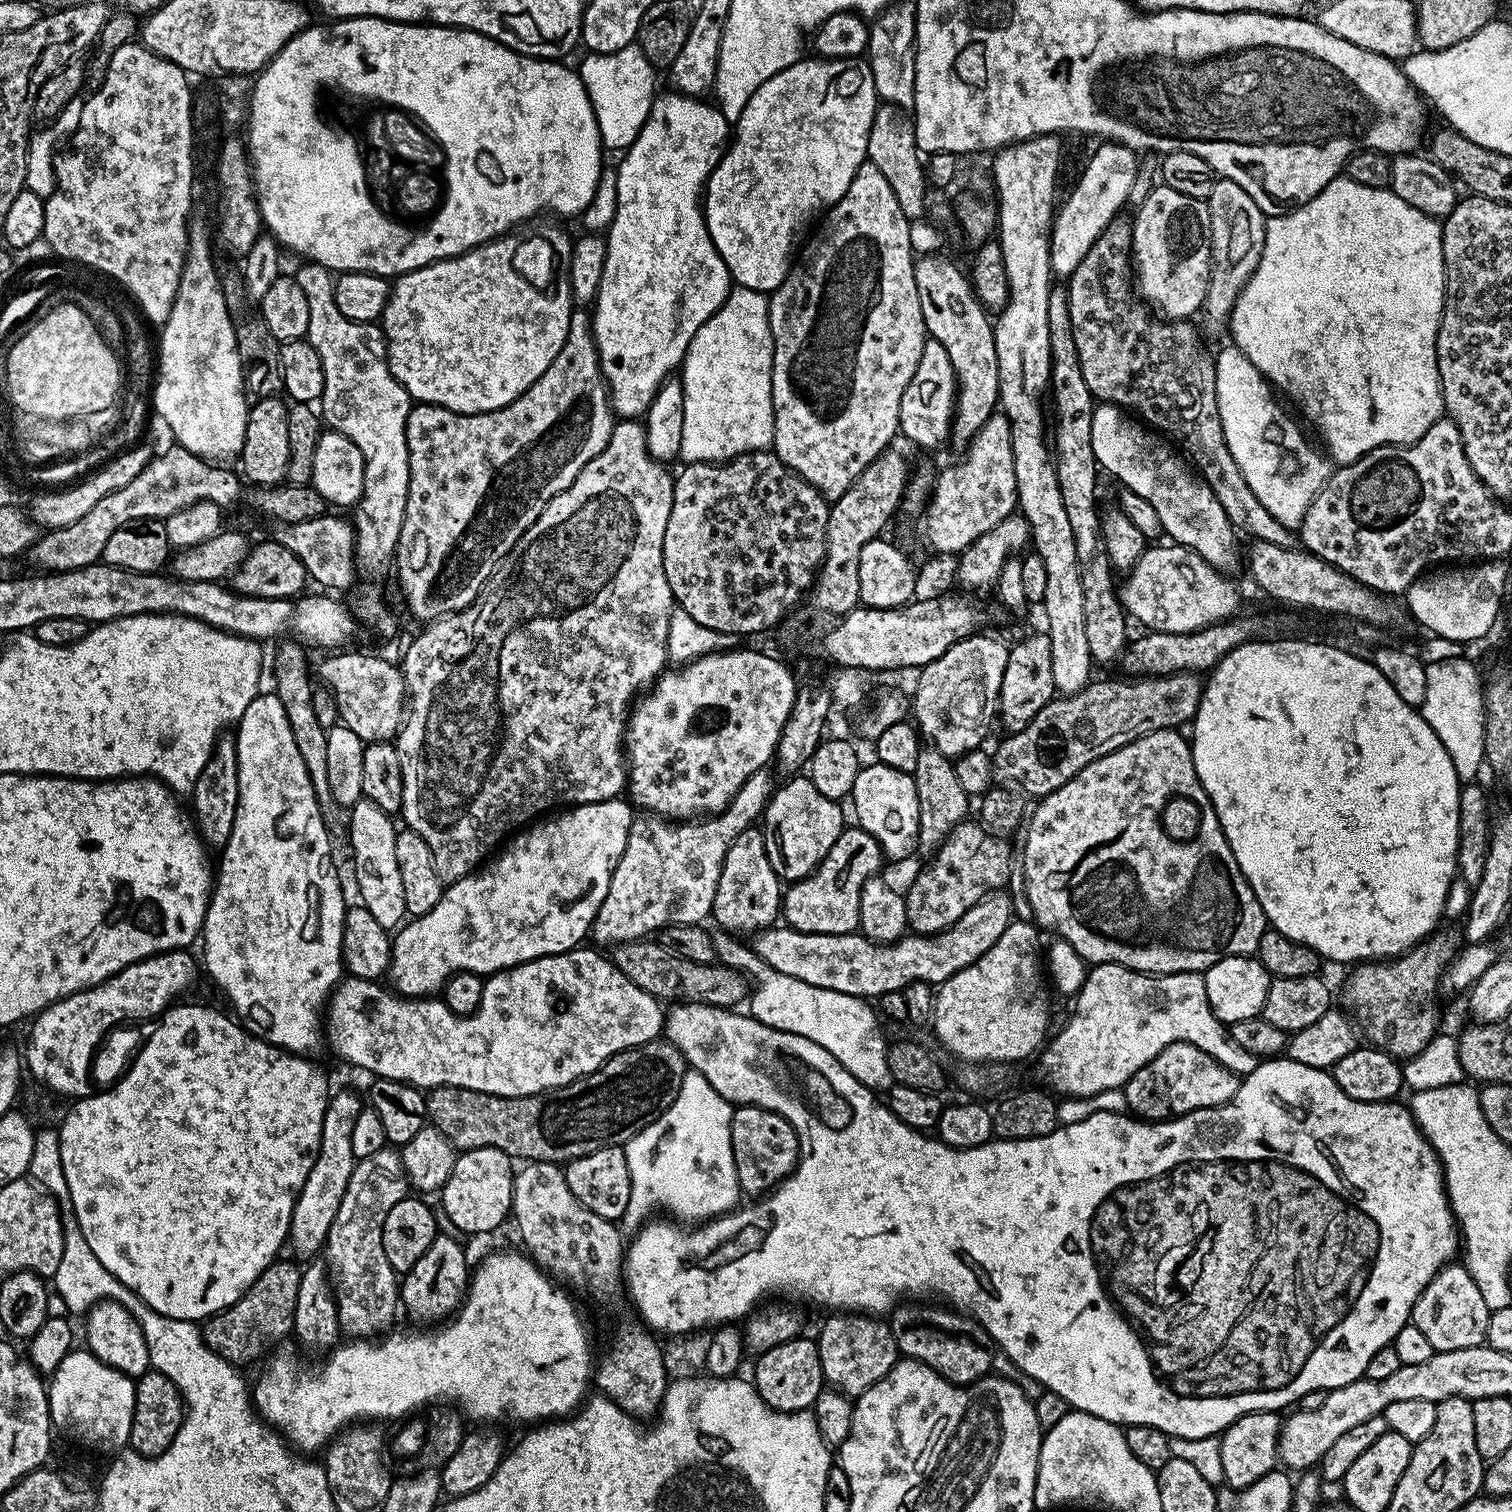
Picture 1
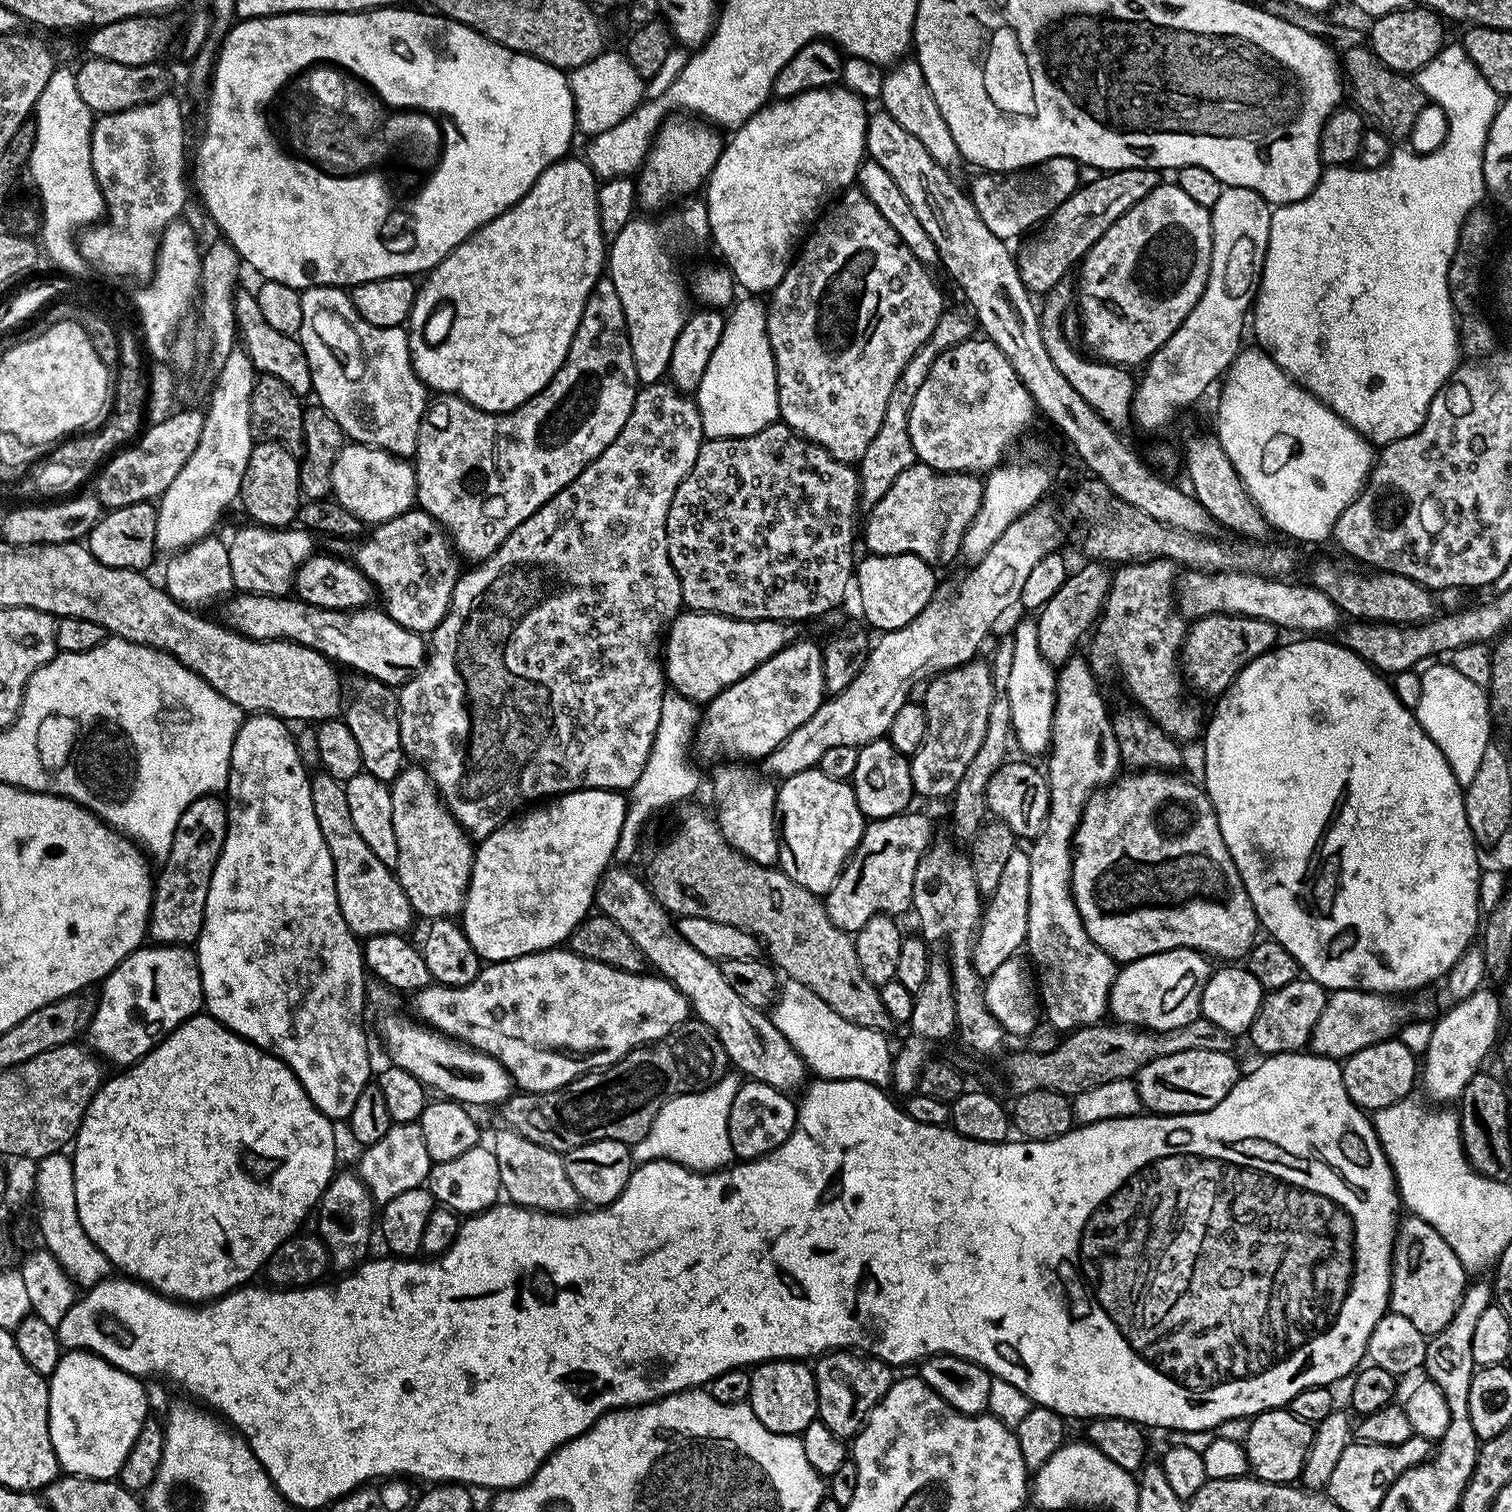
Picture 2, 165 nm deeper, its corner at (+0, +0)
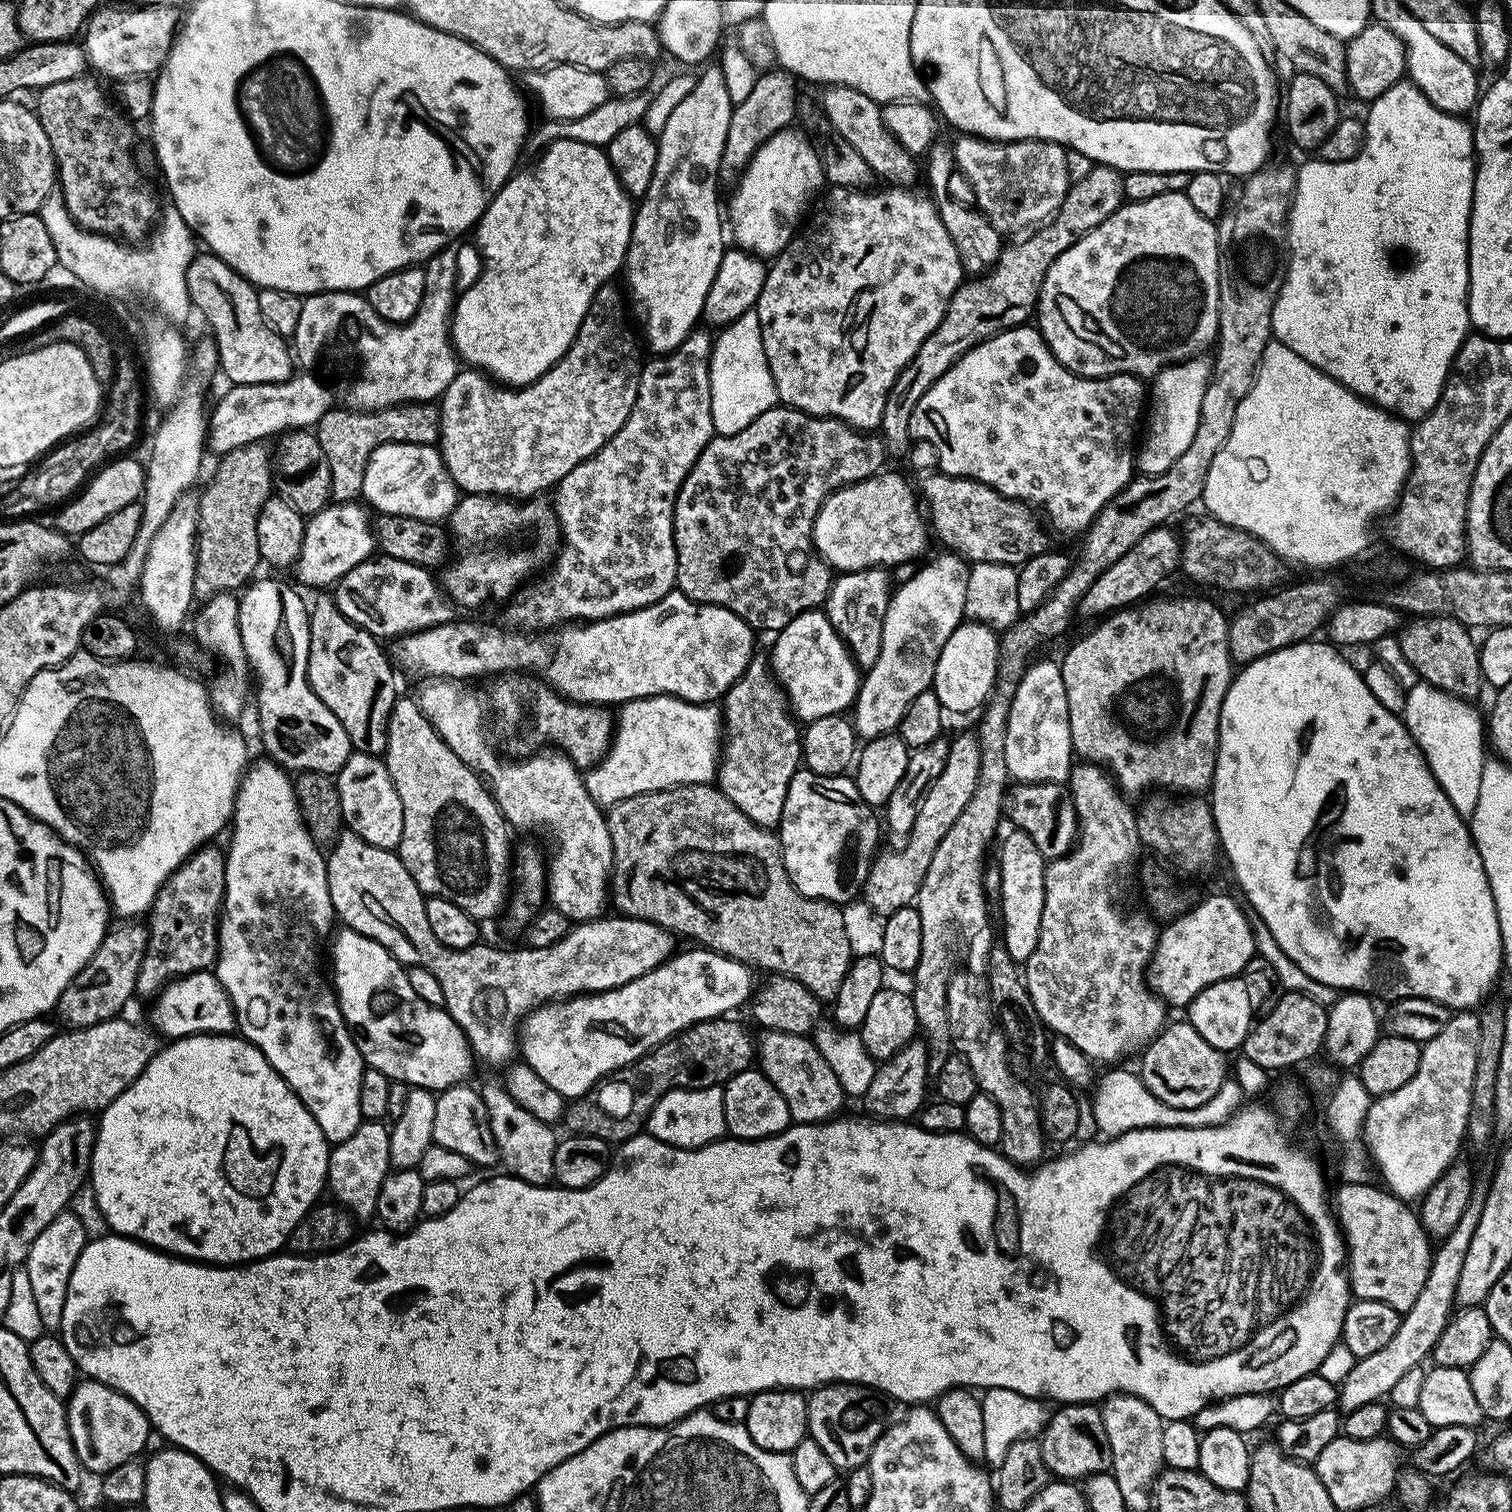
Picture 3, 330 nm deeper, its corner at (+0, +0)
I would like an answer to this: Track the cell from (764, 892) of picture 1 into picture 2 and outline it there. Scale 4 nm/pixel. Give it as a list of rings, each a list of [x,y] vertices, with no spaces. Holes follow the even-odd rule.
[[[728,767],[732,768],[722,769],[712,784],[721,808],[720,816],[718,815],[720,833],[731,848],[750,858],[750,862],[775,865],[780,859],[780,837],[776,814],[777,785],[768,778],[760,780],[761,773],[759,771],[756,773],[752,769],[755,767]]]

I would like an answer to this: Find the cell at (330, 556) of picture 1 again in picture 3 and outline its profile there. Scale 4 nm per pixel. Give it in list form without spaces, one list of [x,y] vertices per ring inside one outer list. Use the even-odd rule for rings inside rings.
[[[464,494],[457,499],[456,509],[446,518],[447,531],[455,543],[457,540],[460,544],[496,544],[499,540],[522,535],[527,528],[536,528],[536,541],[529,552],[499,552],[496,548],[476,548],[473,552],[462,553],[456,561],[453,559],[438,576],[444,595],[453,605],[480,608],[487,600],[511,601],[525,583],[523,580],[540,567],[543,569],[555,557],[562,537],[559,531],[553,530],[557,527],[553,501],[544,499],[548,498],[543,495],[497,498],[482,494]],[[548,528],[552,528],[552,532]]]

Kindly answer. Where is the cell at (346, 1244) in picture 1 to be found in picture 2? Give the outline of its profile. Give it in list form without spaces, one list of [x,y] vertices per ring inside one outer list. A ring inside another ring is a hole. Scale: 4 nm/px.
[[[419,1123],[393,1124],[386,1135],[378,1138],[378,1142],[367,1145],[360,1156],[358,1175],[364,1179],[373,1201],[377,1205],[390,1202],[390,1198],[398,1198],[406,1190],[421,1187],[427,1181],[433,1162],[430,1154],[426,1154],[426,1142],[422,1139],[422,1130]]]

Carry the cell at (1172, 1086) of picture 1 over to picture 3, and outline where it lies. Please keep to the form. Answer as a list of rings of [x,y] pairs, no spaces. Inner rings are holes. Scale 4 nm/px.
[[[1169,1023],[1160,1035],[1155,1036],[1148,1047],[1143,1049],[1139,1057],[1141,1060],[1138,1075],[1150,1090],[1150,1094],[1166,1102],[1166,1106],[1197,1108],[1210,1102],[1210,1098],[1218,1094],[1224,1081],[1229,1079],[1230,1064],[1224,1061],[1227,1060],[1225,1053],[1210,1046],[1210,1042],[1206,1042],[1206,1038],[1202,1038],[1202,1034],[1198,1034],[1192,1024],[1171,1024]]]

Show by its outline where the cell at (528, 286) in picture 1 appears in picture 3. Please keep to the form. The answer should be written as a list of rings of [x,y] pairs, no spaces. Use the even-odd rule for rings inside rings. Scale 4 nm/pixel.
[[[555,140],[553,144],[547,145],[535,160],[536,164],[530,165],[529,168],[521,167],[512,173],[512,177],[505,182],[502,190],[498,190],[498,194],[482,214],[480,223],[476,225],[474,235],[476,244],[480,247],[480,256],[484,259],[484,269],[481,270],[480,277],[465,292],[463,289],[459,293],[450,321],[452,347],[456,349],[457,357],[463,363],[464,360],[468,363],[465,365],[491,376],[493,380],[505,386],[533,384],[542,374],[546,374],[546,370],[550,370],[564,357],[566,350],[574,342],[578,326],[582,326],[582,318],[586,318],[590,302],[596,297],[600,286],[609,283],[615,277],[612,275],[623,269],[624,256],[627,254],[631,238],[634,200],[626,194],[626,190],[618,182],[616,171],[610,166],[604,148],[595,148],[586,142]]]

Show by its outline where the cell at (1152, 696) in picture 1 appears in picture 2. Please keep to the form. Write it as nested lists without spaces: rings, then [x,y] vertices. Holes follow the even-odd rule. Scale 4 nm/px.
[[[1214,614],[1193,619],[1187,625],[1184,646],[1179,655],[1187,687],[1201,697],[1220,697],[1247,664],[1277,647],[1276,635],[1276,625],[1262,618]]]

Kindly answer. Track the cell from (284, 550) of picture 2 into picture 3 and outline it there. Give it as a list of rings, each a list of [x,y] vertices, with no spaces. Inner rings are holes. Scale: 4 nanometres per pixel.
[[[353,502],[350,504],[329,503],[328,507],[322,509],[321,512],[315,512],[307,517],[304,525],[304,541],[302,542],[302,550],[298,554],[294,565],[294,573],[308,588],[320,588],[316,590],[324,590],[327,586],[335,585],[350,570],[354,570],[354,566],[358,566],[364,560],[369,559],[373,555],[376,548],[376,538],[374,535],[374,524],[370,519],[369,509],[363,503]]]

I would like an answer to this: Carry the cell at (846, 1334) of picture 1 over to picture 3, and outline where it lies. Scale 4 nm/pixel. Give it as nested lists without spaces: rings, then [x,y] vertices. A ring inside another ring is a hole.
[[[825,1384],[807,1397],[808,1436],[822,1450],[838,1470],[851,1470],[867,1465],[870,1454],[890,1423],[881,1393],[863,1384]]]

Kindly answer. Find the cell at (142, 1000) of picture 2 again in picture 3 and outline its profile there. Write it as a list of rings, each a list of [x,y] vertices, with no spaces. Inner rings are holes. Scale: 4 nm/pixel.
[[[212,970],[195,972],[172,981],[155,997],[152,1006],[151,1027],[164,1038],[209,1034],[223,1036],[237,1031],[236,1011],[232,999],[226,994],[222,982],[218,982],[215,971]]]

